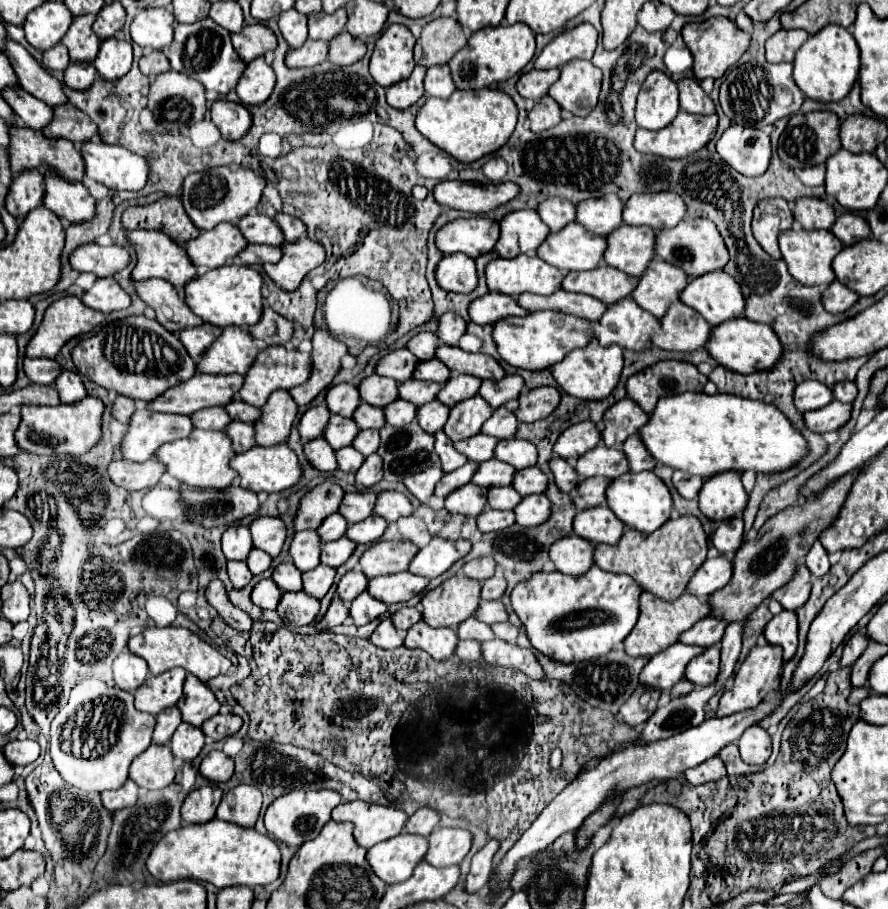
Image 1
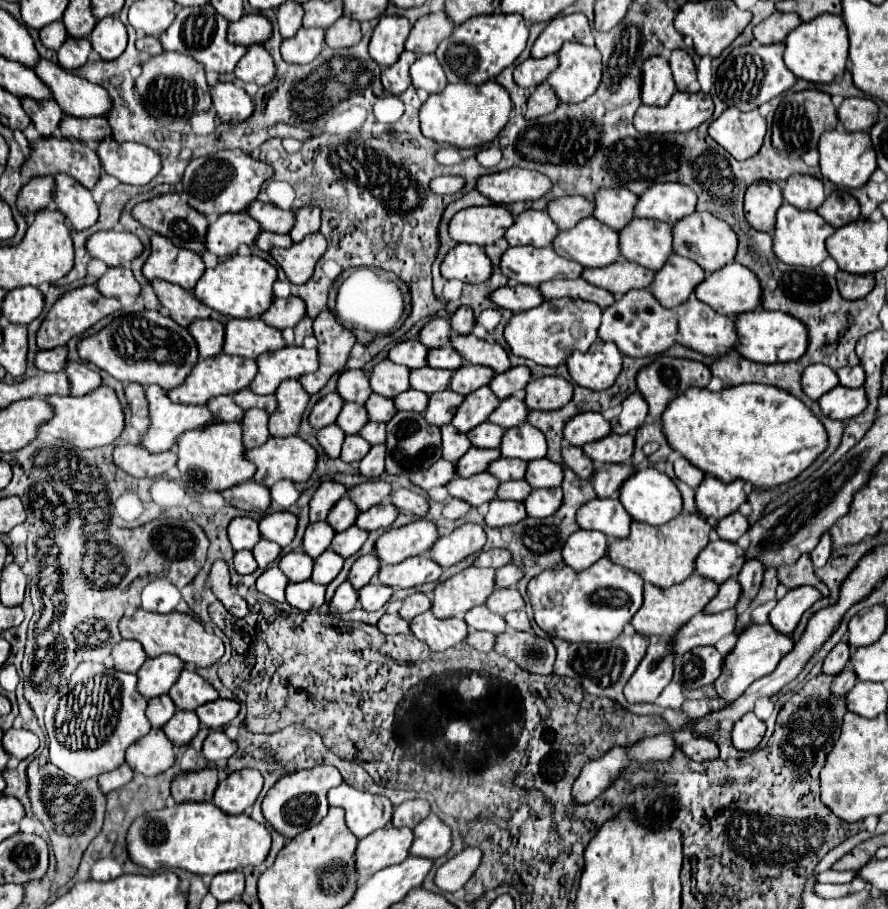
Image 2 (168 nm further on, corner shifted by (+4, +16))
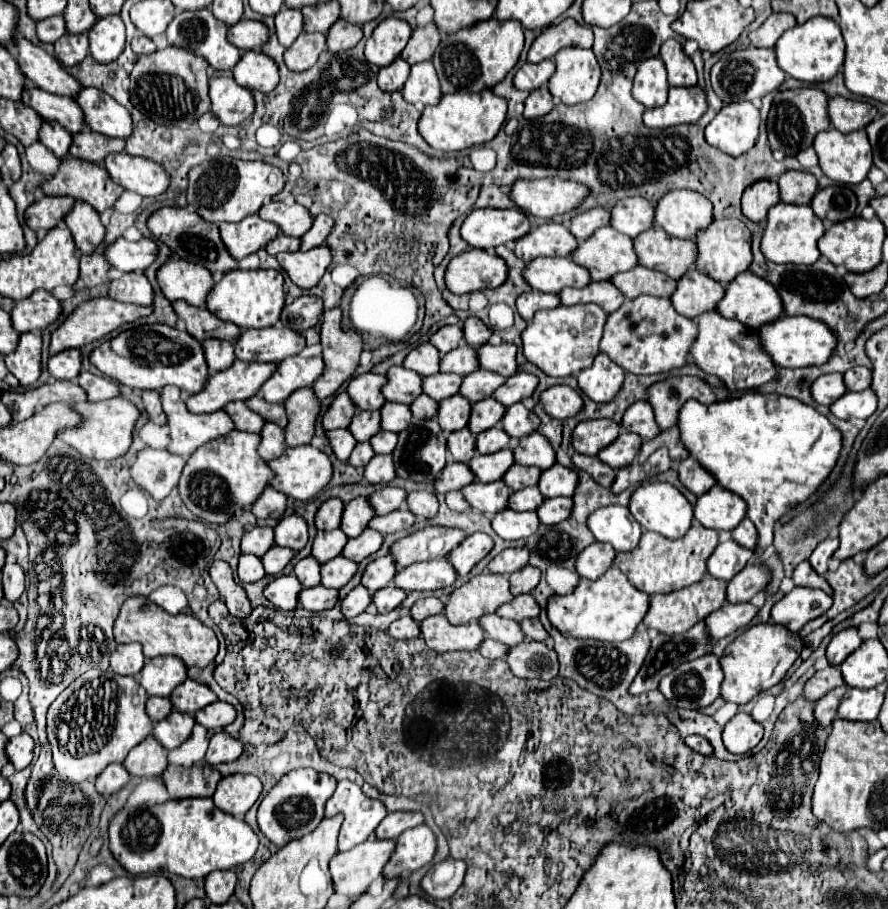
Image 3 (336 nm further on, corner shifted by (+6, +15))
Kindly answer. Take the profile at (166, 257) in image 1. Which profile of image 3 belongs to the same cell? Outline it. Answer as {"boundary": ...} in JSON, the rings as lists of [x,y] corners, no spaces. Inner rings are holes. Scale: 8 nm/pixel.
{"boundary":[[[170,259],[158,271],[158,283],[170,301],[186,301],[194,307],[204,307],[206,297],[214,287],[210,271],[184,259]]]}

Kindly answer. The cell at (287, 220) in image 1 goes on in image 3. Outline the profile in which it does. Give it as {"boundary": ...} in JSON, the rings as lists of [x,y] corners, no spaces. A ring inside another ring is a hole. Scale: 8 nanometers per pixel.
{"boundary":[[[324,213],[316,215],[312,229],[302,237],[302,247],[300,249],[302,251],[310,251],[314,247],[324,245],[326,239],[328,239],[328,235],[332,233],[332,227],[334,227],[334,221],[328,215],[324,215]]]}

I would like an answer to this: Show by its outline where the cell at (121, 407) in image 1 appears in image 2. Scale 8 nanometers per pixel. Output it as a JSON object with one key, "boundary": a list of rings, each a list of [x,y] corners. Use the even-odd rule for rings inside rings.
{"boundary":[[[124,384],[126,402],[136,416],[148,416],[148,402],[144,396],[144,388],[140,384]]]}

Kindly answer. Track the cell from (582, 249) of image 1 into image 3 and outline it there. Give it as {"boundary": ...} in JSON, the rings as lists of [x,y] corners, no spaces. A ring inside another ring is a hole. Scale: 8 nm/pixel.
{"boundary":[[[602,227],[580,243],[572,259],[590,271],[592,281],[610,281],[616,273],[630,271],[638,265],[632,239],[612,227]]]}

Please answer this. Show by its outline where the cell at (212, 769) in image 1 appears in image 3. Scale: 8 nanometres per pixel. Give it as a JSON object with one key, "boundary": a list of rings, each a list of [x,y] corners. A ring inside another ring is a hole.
{"boundary":[[[218,731],[210,737],[210,745],[208,745],[208,753],[206,753],[206,761],[210,765],[236,761],[240,755],[242,755],[242,743],[234,737],[230,737],[226,731]]]}

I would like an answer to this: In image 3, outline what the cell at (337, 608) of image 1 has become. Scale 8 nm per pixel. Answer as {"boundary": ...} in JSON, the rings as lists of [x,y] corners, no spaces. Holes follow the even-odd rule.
{"boundary":[[[358,585],[356,589],[352,589],[348,593],[346,599],[342,599],[342,613],[346,619],[356,617],[356,615],[364,613],[370,603],[372,603],[372,593],[364,585]]]}

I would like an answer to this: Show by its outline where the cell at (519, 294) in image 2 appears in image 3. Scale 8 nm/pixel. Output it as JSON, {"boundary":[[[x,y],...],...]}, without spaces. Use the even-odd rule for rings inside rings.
{"boundary":[[[538,291],[524,293],[516,301],[518,313],[520,313],[520,317],[524,321],[530,321],[534,317],[534,313],[540,311],[540,309],[554,309],[558,305],[560,305],[560,297],[558,295],[554,295],[554,293],[538,293]]]}

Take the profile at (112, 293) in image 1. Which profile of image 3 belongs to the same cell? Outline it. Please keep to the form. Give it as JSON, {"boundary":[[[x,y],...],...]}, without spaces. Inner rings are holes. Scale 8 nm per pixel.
{"boundary":[[[126,273],[110,283],[110,299],[150,307],[154,303],[154,289],[144,273]]]}

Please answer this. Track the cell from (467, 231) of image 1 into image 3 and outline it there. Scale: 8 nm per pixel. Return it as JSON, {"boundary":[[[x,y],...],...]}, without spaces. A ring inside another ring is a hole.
{"boundary":[[[474,209],[462,223],[462,239],[470,247],[494,249],[530,233],[530,219],[520,209]]]}

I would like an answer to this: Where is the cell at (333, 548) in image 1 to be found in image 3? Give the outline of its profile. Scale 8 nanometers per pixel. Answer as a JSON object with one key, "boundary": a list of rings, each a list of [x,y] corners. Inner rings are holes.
{"boundary":[[[366,529],[360,537],[350,539],[350,541],[346,543],[342,555],[344,555],[346,559],[352,559],[352,561],[360,563],[360,561],[364,561],[368,555],[376,553],[376,551],[382,547],[382,543],[384,543],[384,535],[382,535],[382,533],[378,533],[378,531],[374,531],[374,529]]]}

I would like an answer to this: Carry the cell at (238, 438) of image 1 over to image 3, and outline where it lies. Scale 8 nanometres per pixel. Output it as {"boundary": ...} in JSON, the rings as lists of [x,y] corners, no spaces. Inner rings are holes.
{"boundary":[[[266,423],[260,435],[262,435],[262,443],[258,447],[258,453],[264,461],[272,461],[274,457],[280,457],[286,451],[286,439],[282,427],[274,423]]]}

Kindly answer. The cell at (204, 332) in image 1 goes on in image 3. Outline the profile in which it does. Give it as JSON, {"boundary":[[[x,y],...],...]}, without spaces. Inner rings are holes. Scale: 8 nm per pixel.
{"boundary":[[[210,339],[210,341],[204,341],[202,347],[204,347],[204,353],[206,353],[210,373],[220,373],[222,369],[228,369],[236,361],[234,345],[230,341]]]}

